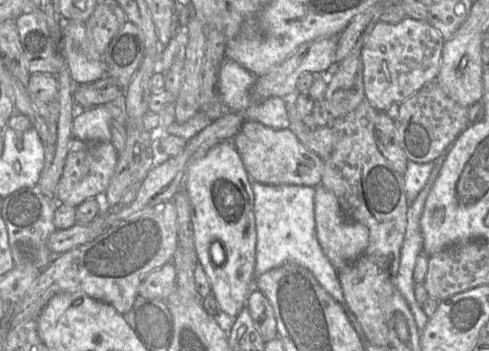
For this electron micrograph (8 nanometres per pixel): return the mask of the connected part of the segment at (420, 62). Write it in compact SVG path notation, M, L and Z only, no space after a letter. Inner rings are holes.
M406 17L396 25L378 22L367 37L361 50L365 99L377 111L386 112L392 103L401 104L428 82L437 78L445 40L427 21Z

